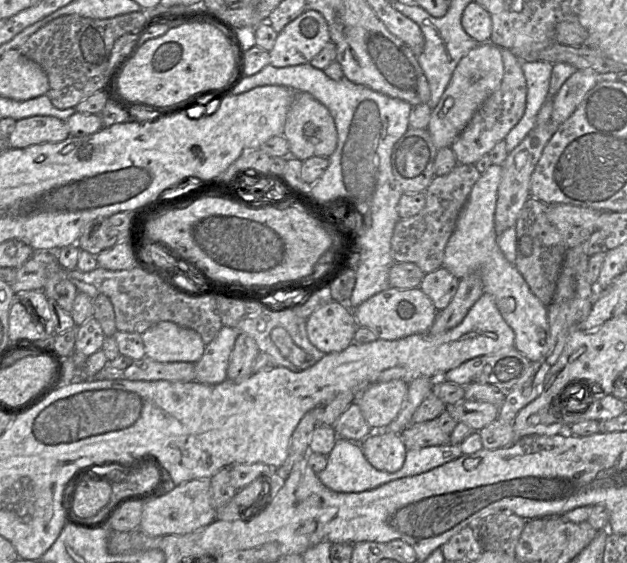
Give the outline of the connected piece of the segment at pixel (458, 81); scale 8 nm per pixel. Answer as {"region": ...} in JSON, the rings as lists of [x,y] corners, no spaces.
{"region":[[[491,42],[481,43],[457,64],[438,104],[431,110],[427,130],[437,149],[451,147],[483,102],[500,86],[504,74],[501,51]]]}

